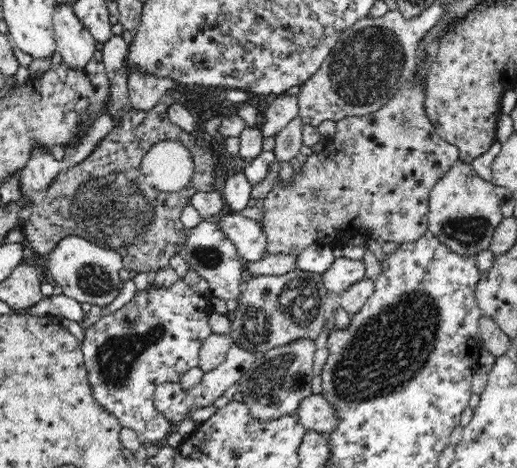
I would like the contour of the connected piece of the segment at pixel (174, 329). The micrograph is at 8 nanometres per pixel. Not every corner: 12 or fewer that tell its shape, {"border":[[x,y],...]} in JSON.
{"border":[[189,269],[84,329],[94,398],[143,444],[198,366],[213,295]]}

